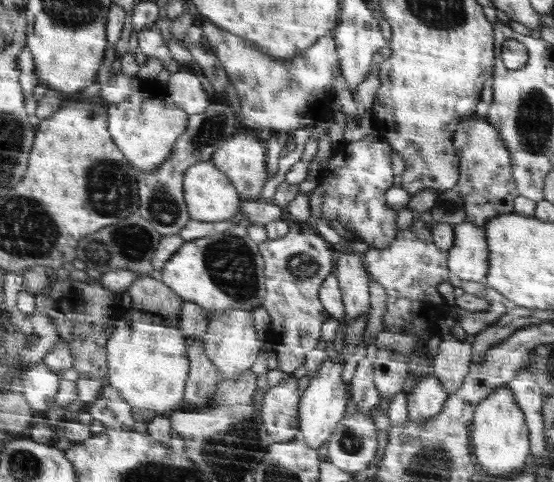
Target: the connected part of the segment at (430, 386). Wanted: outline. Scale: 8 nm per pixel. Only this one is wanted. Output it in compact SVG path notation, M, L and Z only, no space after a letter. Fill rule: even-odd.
M434 373L422 376L412 391L406 394L410 421L421 423L423 420L432 419L440 414L448 402L448 394L440 381Z

